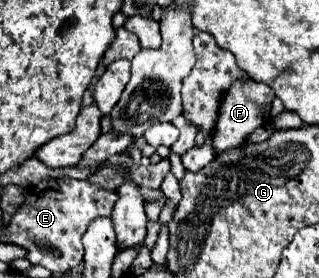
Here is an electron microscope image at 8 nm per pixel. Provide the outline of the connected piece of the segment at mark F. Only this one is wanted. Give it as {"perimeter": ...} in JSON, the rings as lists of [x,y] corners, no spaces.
{"perimeter":[[[247,78],[247,80],[235,80],[235,84],[231,84],[229,92],[223,92],[223,100],[219,100],[219,116],[217,116],[215,134],[213,134],[215,152],[221,154],[223,150],[241,146],[245,142],[245,138],[257,126],[269,124],[269,120],[271,120],[269,108],[271,108],[273,98],[275,98],[273,88],[267,86],[267,84],[263,84],[263,82],[253,82],[251,78]]]}

